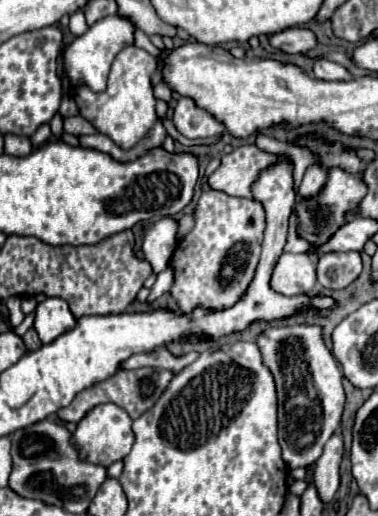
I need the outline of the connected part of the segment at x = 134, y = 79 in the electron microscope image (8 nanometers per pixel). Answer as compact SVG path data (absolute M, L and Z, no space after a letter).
M125 46L113 60L105 92L95 94L89 88L75 88L73 96L81 116L89 120L97 132L107 134L123 150L133 148L147 134L147 128L151 128L151 124L157 120L157 100L151 88L151 72L155 72L155 58L137 46Z

